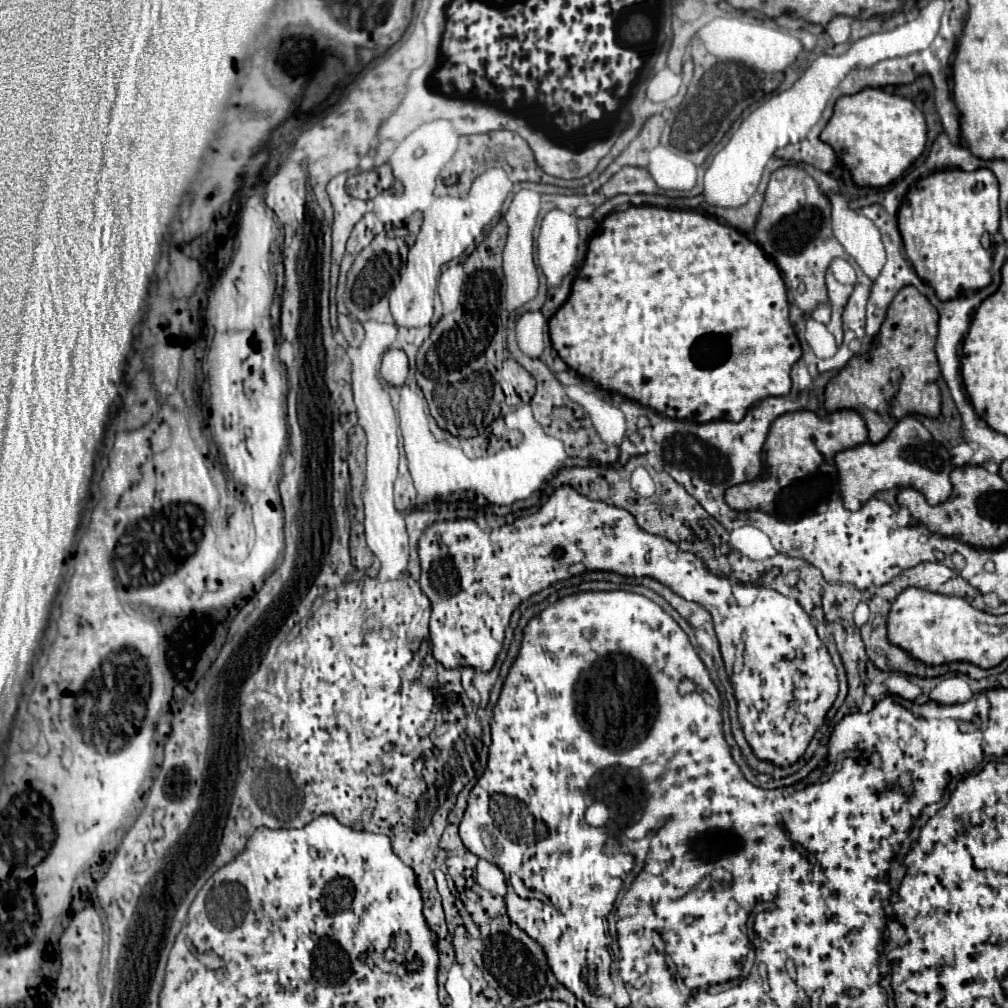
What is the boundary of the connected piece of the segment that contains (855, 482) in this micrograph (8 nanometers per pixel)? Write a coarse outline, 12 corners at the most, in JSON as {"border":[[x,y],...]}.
{"border":[[914,416],[834,460],[842,500],[914,488],[948,500],[950,454]]}

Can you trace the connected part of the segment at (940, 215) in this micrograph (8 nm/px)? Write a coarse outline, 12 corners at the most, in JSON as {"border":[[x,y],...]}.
{"border":[[932,172],[898,212],[906,256],[940,300],[990,284],[998,182]]}

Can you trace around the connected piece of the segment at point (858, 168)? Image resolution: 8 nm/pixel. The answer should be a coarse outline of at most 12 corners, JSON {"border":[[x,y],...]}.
{"border":[[908,98],[836,100],[820,138],[856,186],[894,182],[924,152]]}

